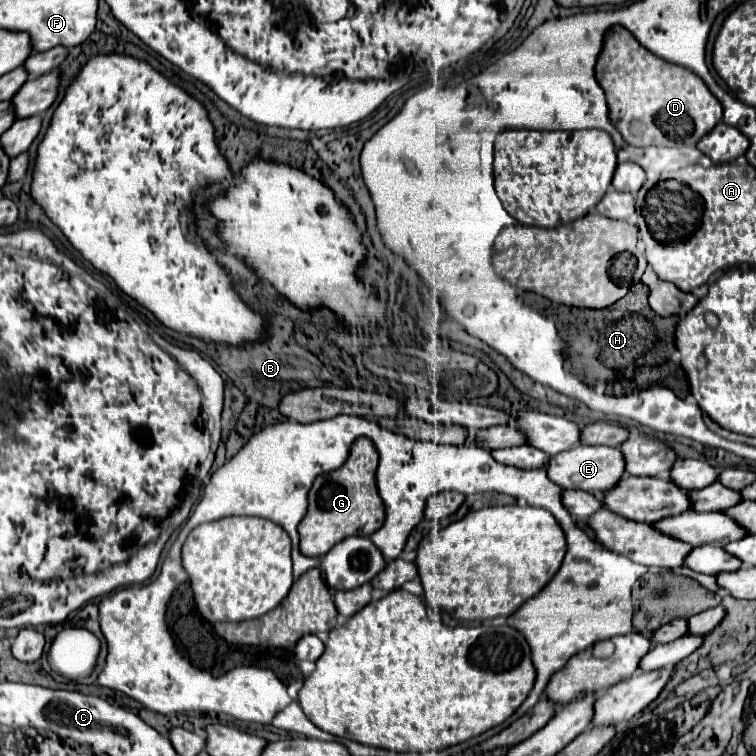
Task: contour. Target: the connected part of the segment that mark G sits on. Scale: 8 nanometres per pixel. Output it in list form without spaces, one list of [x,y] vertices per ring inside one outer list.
[[[357,438],[351,446],[347,462],[315,478],[313,488],[309,490],[309,510],[299,524],[301,552],[305,556],[325,556],[339,540],[347,536],[371,536],[385,522],[385,506],[377,492],[377,464],[379,452],[369,438]]]

